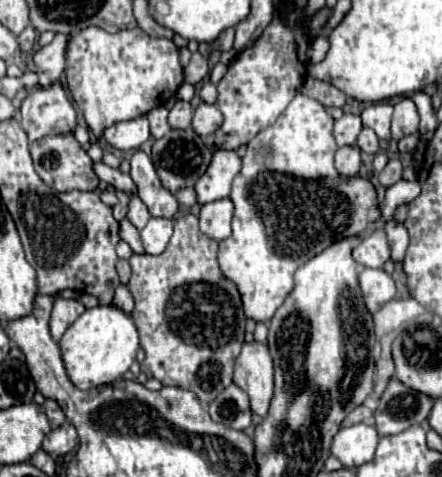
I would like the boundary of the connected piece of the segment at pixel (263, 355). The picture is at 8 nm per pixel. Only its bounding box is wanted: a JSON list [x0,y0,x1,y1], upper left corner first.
[234,340,274,418]

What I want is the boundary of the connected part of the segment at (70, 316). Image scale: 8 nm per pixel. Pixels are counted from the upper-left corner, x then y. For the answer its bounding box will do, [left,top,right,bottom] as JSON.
[50,300,86,342]

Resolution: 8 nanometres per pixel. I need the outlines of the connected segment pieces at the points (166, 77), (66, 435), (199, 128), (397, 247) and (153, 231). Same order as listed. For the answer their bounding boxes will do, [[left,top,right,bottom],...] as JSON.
[[66,26,184,138],[42,424,78,456],[192,102,222,136],[384,220,408,262],[140,218,172,254]]

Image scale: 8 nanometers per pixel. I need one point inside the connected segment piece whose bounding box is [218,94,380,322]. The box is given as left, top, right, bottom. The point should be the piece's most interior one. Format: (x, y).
(290, 203)

